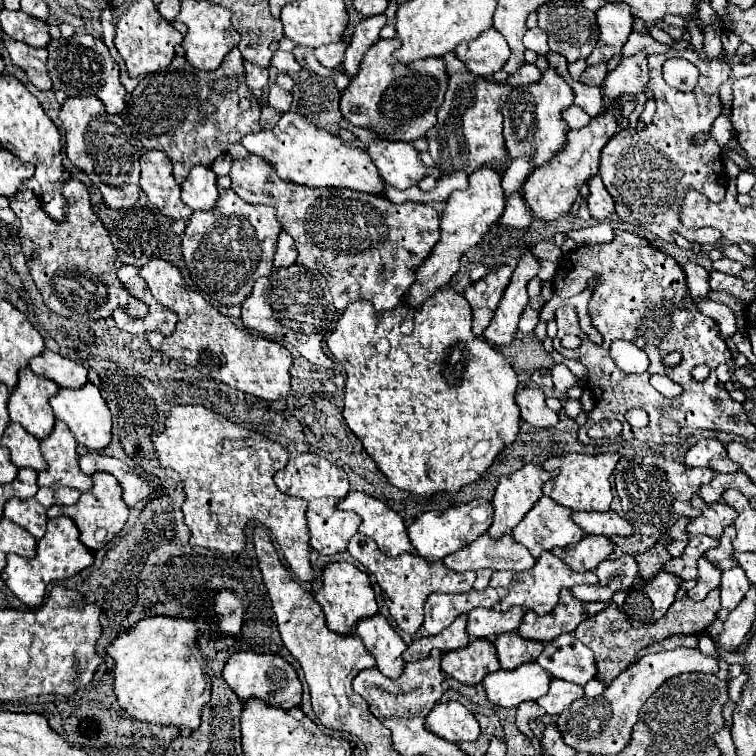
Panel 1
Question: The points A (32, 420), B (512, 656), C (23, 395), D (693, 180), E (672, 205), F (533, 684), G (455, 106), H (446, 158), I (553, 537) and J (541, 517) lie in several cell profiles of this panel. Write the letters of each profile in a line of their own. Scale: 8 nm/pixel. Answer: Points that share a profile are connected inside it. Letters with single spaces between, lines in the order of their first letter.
A C
B
D E
F
G H
I J

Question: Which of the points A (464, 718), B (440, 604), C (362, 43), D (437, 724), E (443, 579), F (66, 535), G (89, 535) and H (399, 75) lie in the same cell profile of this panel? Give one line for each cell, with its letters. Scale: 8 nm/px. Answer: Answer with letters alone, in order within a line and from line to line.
A D
B
C
E
F
G
H

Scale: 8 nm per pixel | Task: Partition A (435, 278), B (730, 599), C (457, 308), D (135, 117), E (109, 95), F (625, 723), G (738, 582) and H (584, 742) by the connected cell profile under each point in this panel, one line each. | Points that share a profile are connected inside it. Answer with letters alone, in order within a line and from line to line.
A
B G
C
D
E
F H

